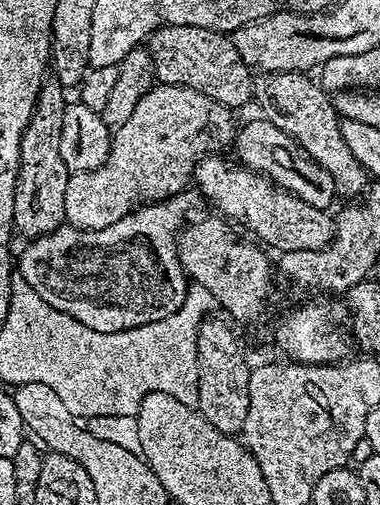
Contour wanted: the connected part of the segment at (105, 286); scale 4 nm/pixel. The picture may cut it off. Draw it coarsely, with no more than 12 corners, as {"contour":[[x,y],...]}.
{"contour":[[184,191],[17,253],[49,307],[93,331],[169,319],[189,278]]}

